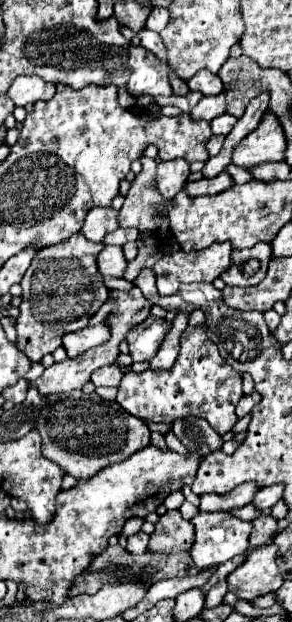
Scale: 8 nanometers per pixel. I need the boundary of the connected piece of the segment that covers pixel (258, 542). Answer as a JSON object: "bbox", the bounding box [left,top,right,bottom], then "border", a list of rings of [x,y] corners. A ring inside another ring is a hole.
{"bbox":[250,516,276,546],"border":[[[258,516],[252,520],[252,534],[250,534],[250,544],[252,546],[262,546],[270,540],[270,536],[276,532],[276,518],[272,516]]]}

